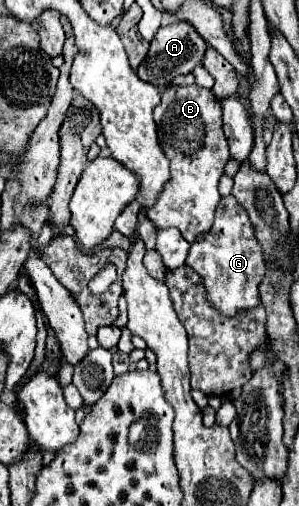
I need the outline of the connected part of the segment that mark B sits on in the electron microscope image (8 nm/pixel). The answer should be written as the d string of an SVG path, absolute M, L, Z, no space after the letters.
M168 85L162 91L162 103L154 109L154 121L158 125L160 145L170 159L172 177L170 177L170 183L166 183L158 203L148 211L148 217L154 221L158 229L176 227L188 243L194 243L194 239L202 235L202 231L208 231L210 223L214 221L214 207L218 205L218 199L220 199L218 179L222 177L224 165L230 159L228 143L222 133L222 111L220 111L218 97L214 97L210 89L202 89L198 85L186 85L186 87Z

